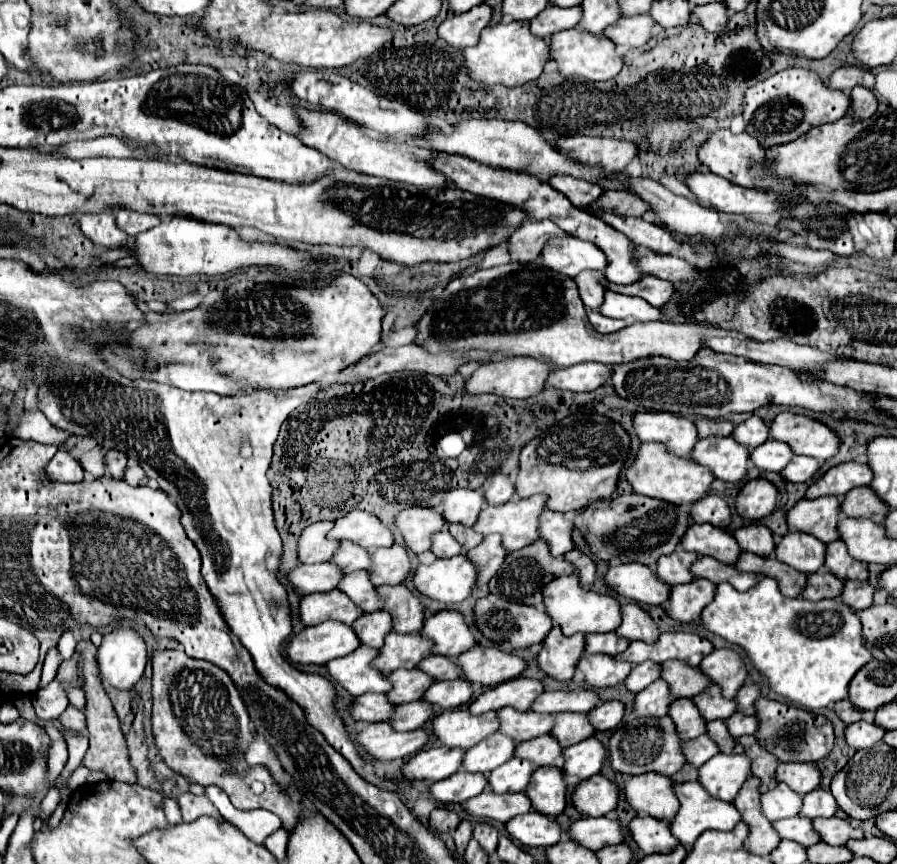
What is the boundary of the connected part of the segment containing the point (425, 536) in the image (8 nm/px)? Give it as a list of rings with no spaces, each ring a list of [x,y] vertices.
[[[409,506],[395,516],[395,526],[411,552],[421,554],[431,548],[431,534],[445,530],[447,522],[433,508]]]

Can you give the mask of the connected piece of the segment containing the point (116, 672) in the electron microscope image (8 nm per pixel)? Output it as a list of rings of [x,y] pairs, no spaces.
[[[117,626],[103,636],[103,644],[97,650],[97,662],[103,682],[119,690],[129,690],[143,676],[147,644],[135,628]]]

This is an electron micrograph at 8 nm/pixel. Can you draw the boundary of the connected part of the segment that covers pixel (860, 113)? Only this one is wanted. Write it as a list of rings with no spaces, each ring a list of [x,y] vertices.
[[[855,86],[849,92],[849,100],[851,100],[849,114],[853,116],[855,122],[861,118],[871,118],[877,112],[877,98],[871,94],[871,90],[863,86]]]

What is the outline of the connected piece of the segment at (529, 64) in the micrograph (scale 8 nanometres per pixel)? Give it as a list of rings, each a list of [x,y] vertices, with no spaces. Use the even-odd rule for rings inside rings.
[[[509,22],[509,24],[489,24],[477,42],[477,46],[465,48],[465,68],[469,78],[483,84],[483,86],[521,86],[539,78],[543,66],[549,58],[547,54],[547,40],[539,40],[529,32],[529,24],[525,22]]]

